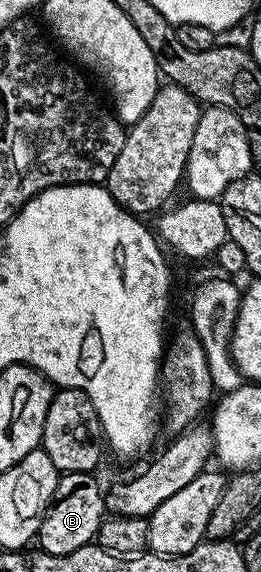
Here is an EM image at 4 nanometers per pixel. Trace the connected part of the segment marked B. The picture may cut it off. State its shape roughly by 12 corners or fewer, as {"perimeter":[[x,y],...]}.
{"perimeter":[[93,473],[62,474],[36,535],[41,553],[91,545],[107,513]]}

